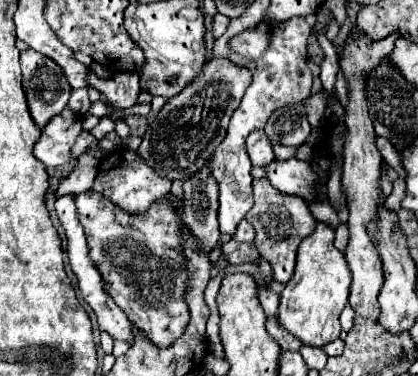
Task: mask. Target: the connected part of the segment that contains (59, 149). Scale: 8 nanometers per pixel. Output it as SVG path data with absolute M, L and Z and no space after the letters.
M66 106L62 114L54 116L42 130L42 136L34 146L34 156L48 168L68 164L70 148L80 132L82 132L80 116Z

